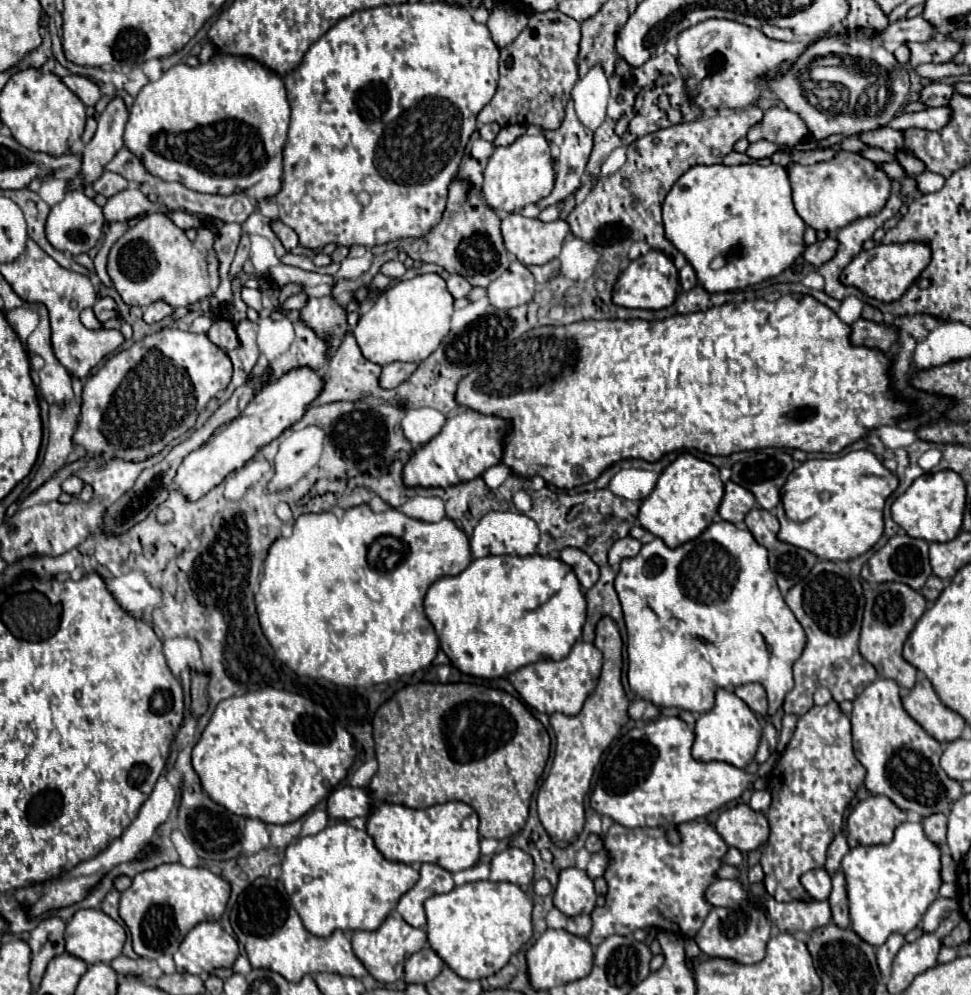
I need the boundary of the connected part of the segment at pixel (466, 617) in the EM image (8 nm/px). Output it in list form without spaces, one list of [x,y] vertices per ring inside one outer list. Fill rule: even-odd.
[[[539,553],[527,557],[489,555],[473,559],[463,573],[435,581],[425,595],[425,613],[439,637],[441,651],[461,673],[483,679],[497,679],[525,667],[527,663],[543,659],[565,659],[573,643],[581,637],[585,609],[587,603],[575,571],[571,571],[561,559],[541,557]]]

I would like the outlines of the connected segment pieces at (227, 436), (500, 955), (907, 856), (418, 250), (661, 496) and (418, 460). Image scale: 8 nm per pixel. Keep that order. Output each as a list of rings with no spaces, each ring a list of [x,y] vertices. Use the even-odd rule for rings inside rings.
[[[295,367],[275,383],[267,383],[267,387],[263,387],[263,391],[259,391],[259,395],[251,399],[251,403],[241,411],[239,417],[225,423],[223,427],[217,427],[207,443],[203,443],[183,459],[175,477],[183,495],[189,501],[197,501],[215,485],[219,485],[231,471],[241,469],[249,459],[255,457],[259,449],[277,439],[293,423],[301,421],[307,405],[317,399],[319,391],[323,391],[323,377],[317,375],[317,371],[311,367]]]
[[[477,881],[455,887],[449,893],[433,895],[425,901],[427,915],[427,937],[435,953],[463,979],[485,979],[497,973],[503,965],[507,965],[509,957],[517,953],[533,935],[533,903],[515,883],[493,883],[493,881]]]
[[[901,823],[889,845],[855,847],[841,863],[853,931],[873,947],[881,947],[891,933],[907,935],[919,925],[929,905],[937,899],[941,877],[941,851],[923,833],[921,823]]]
[[[453,181],[441,221],[427,235],[415,239],[407,255],[415,261],[435,263],[449,273],[463,275],[475,287],[487,287],[511,263],[509,253],[503,247],[499,225],[501,219],[485,205],[483,197],[469,181]]]
[[[683,453],[661,473],[651,495],[643,499],[637,519],[643,529],[663,539],[667,547],[679,547],[691,539],[697,539],[713,523],[721,499],[723,481],[719,477],[719,469],[693,457],[691,453]]]
[[[461,409],[451,415],[443,429],[423,447],[419,447],[407,465],[403,467],[403,483],[405,487],[453,487],[463,481],[471,481],[483,475],[489,467],[499,463],[503,453],[503,435],[509,425],[491,415],[481,415],[471,409]]]

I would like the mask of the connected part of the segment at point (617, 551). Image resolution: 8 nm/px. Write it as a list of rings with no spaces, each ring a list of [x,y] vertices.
[[[629,535],[623,537],[623,539],[617,539],[613,543],[613,547],[609,549],[609,563],[611,563],[611,567],[617,571],[619,563],[623,559],[627,559],[627,557],[635,557],[639,553],[639,549],[641,549],[641,541],[633,539]]]

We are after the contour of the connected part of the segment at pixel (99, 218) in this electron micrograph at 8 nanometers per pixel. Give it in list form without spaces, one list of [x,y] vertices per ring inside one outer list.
[[[69,191],[61,203],[51,207],[45,231],[49,243],[57,251],[81,255],[81,253],[89,253],[89,249],[93,249],[99,243],[103,235],[103,227],[105,227],[105,217],[101,207],[93,199],[89,199],[83,191]]]

